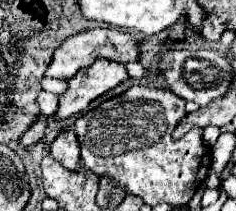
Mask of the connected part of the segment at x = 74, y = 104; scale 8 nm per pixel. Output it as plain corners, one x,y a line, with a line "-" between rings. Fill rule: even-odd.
97,59
93,67
85,67
85,71
77,71
77,75
69,79
69,87
63,95
59,95
59,107
53,117
67,119
81,113
93,99
107,93
127,77
129,75
121,63

